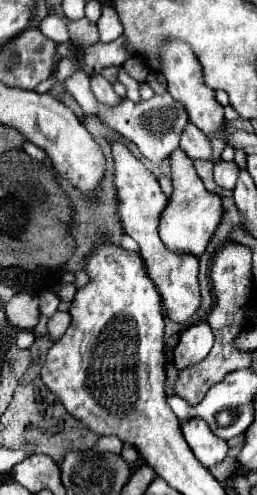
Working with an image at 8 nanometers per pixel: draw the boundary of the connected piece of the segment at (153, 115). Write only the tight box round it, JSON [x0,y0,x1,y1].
[66,72,188,166]

